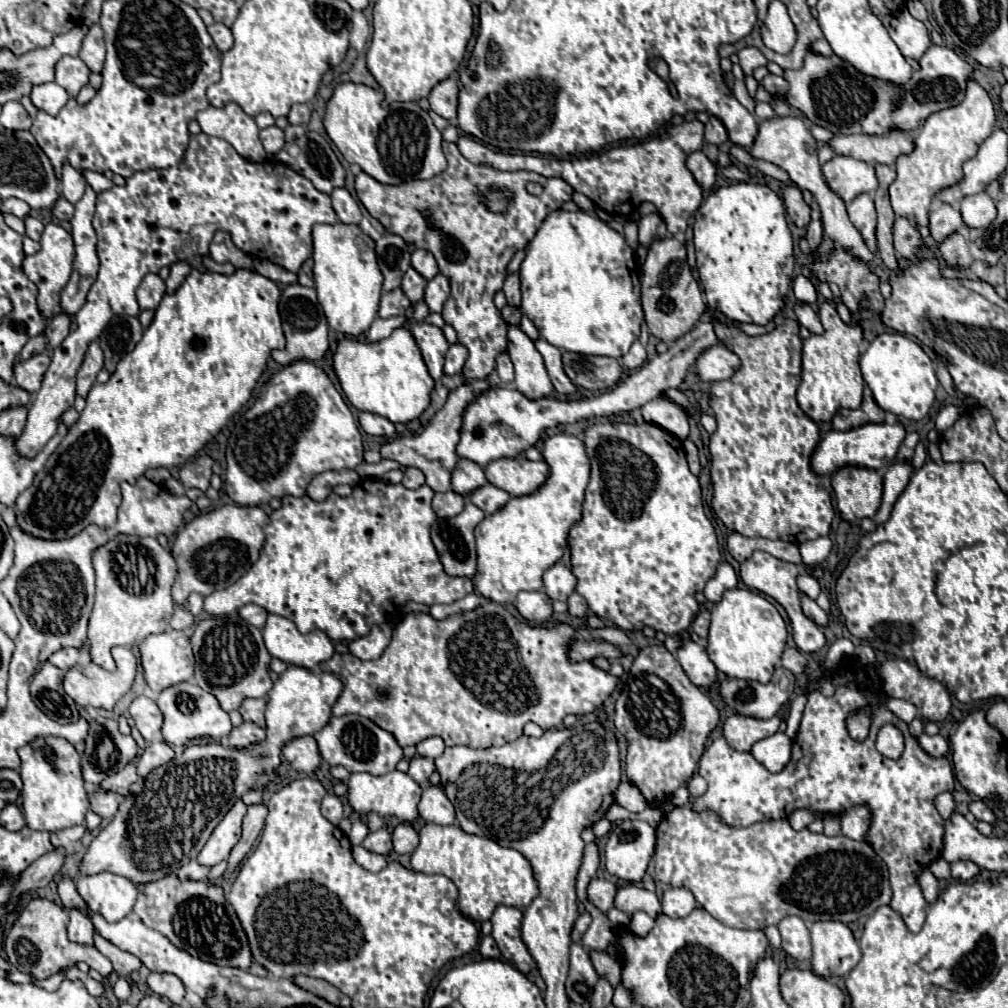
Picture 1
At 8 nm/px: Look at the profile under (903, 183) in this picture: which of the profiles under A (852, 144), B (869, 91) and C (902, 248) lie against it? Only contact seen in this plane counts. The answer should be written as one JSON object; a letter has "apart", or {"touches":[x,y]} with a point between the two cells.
{"A":{"touches":[906,153]},"B":{"touches":[945,108]},"C":{"touches":[903,216]}}

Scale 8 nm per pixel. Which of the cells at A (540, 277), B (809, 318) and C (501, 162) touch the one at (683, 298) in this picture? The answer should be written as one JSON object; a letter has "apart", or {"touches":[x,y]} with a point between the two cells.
{"A":{"touches":[641,302]},"B":"apart","C":{"touches":[676,239]}}

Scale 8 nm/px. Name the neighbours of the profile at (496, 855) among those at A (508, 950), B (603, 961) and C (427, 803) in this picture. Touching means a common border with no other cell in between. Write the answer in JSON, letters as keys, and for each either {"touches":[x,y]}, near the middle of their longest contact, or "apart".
{"A":{"touches":[505,905]},"B":"apart","C":{"touches":[440,824]}}

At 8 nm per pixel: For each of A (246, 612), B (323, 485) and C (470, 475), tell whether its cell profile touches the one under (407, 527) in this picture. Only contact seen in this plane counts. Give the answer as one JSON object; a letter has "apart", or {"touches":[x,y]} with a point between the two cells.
{"A":{"touches":[255,604]},"B":{"touches":[317,500]},"C":"apart"}

